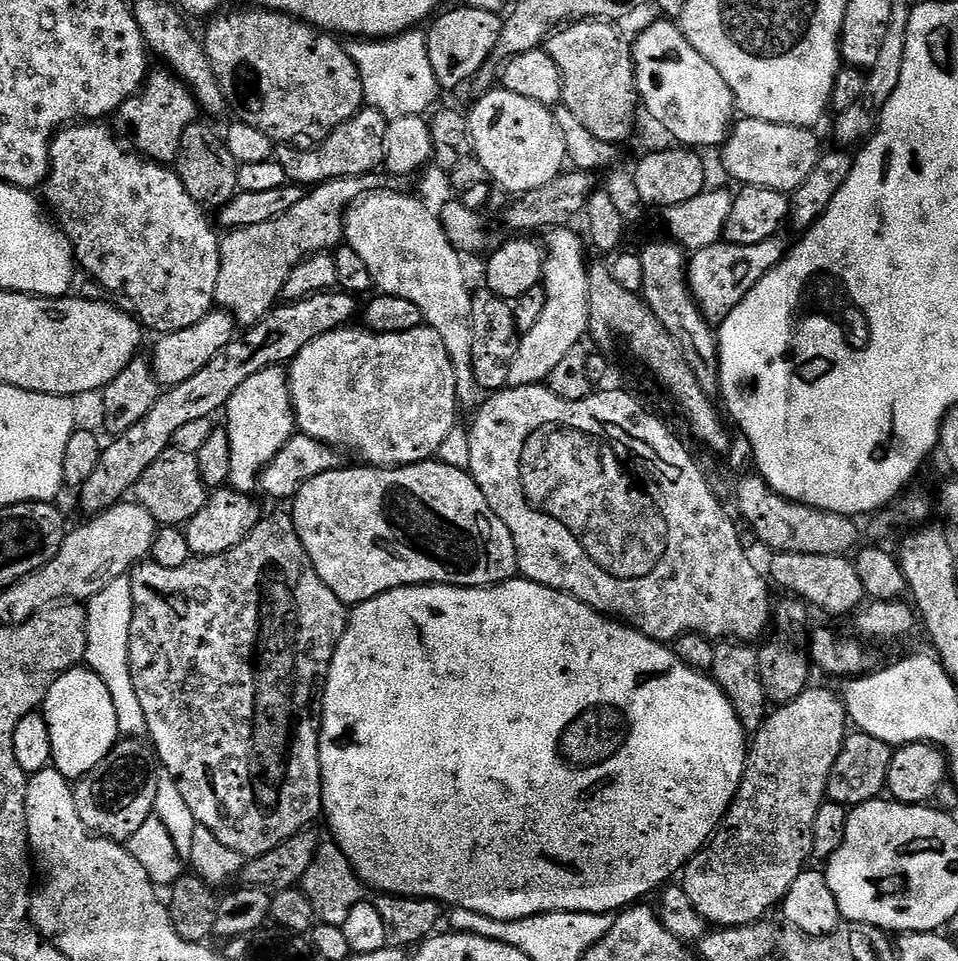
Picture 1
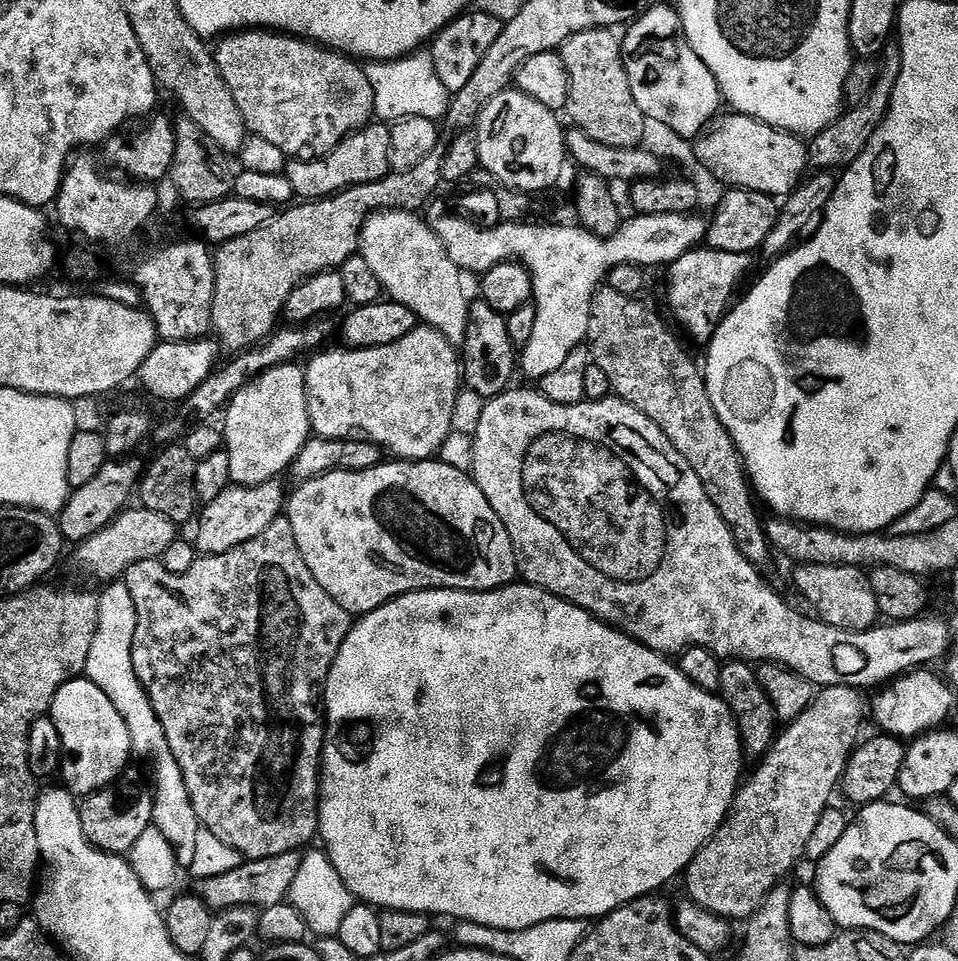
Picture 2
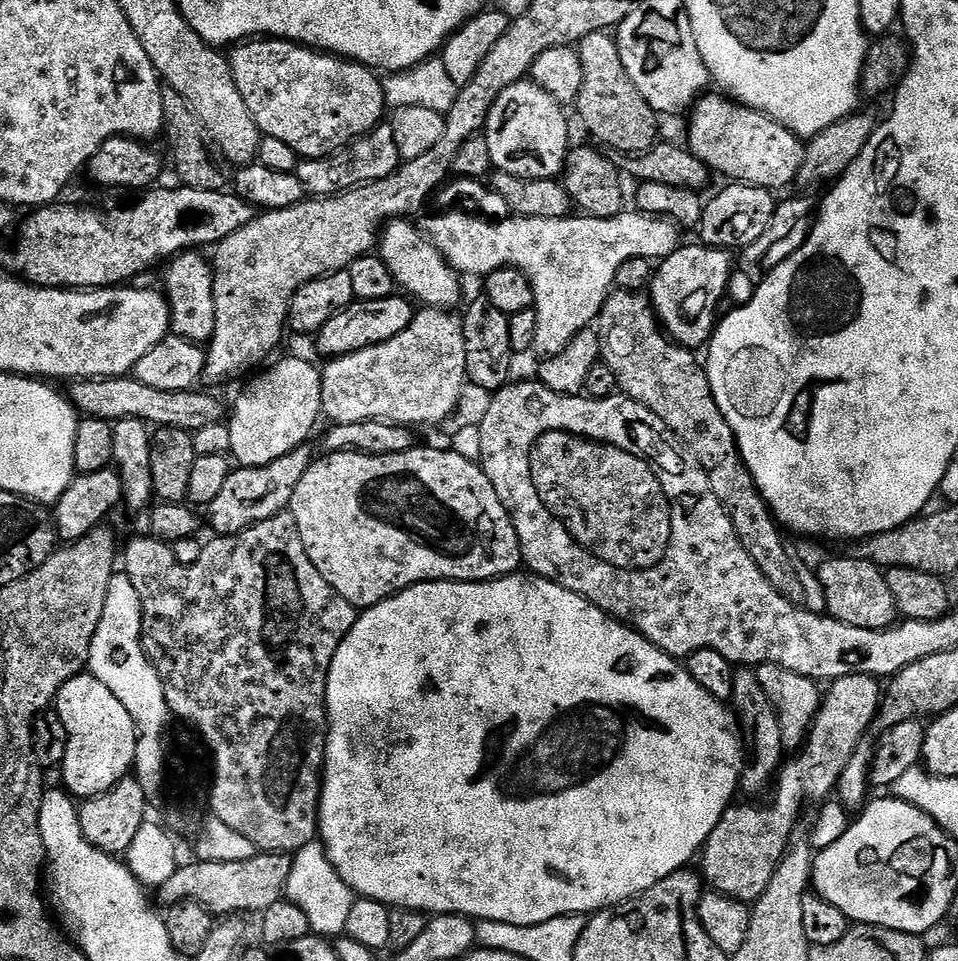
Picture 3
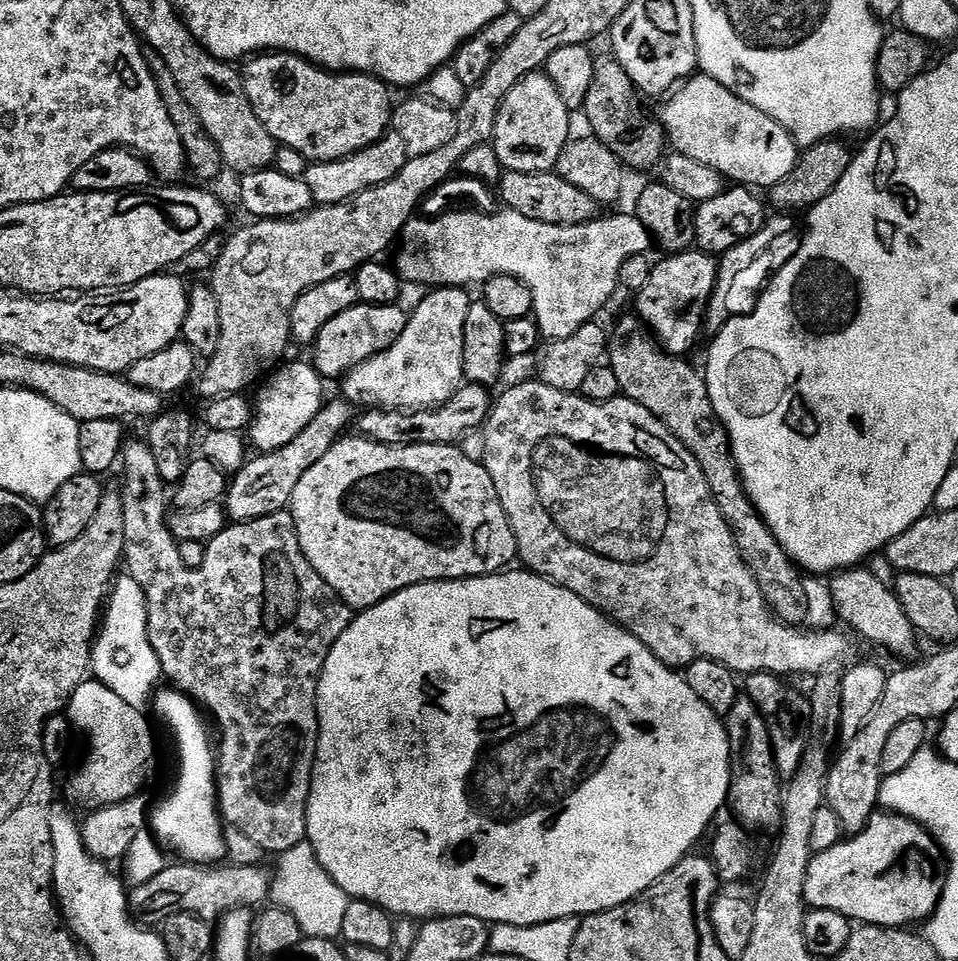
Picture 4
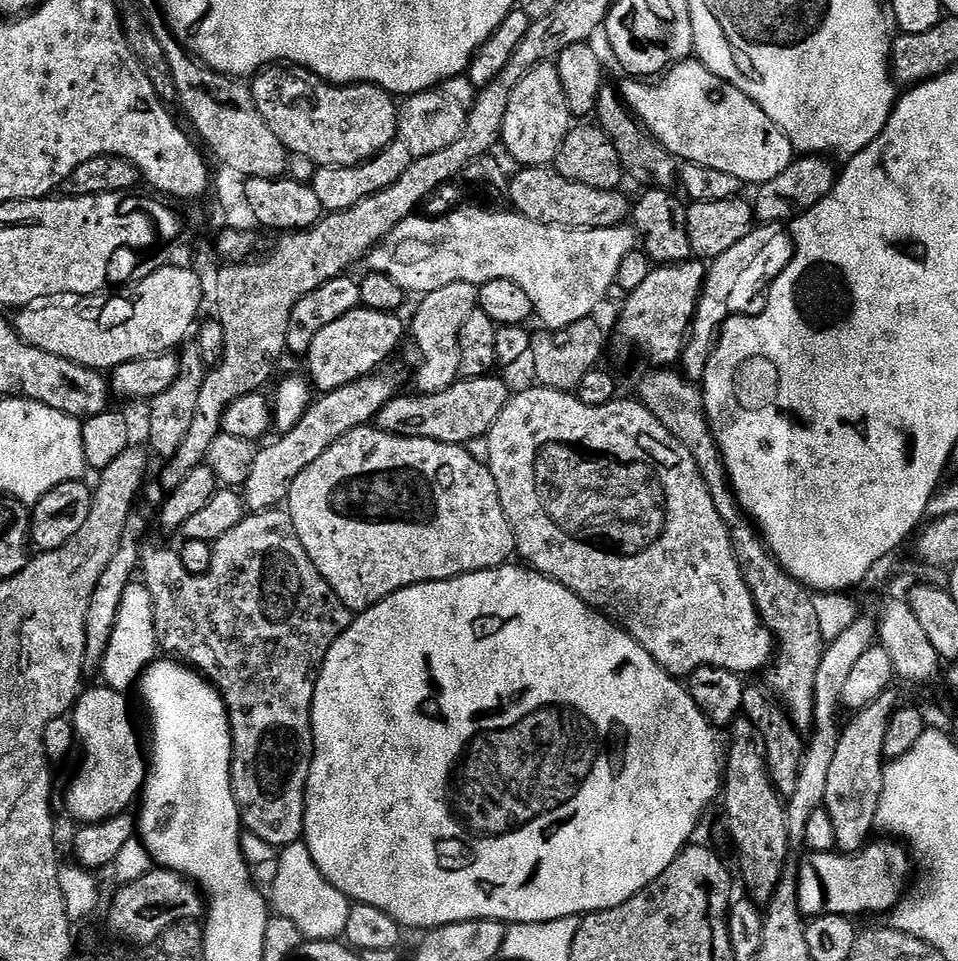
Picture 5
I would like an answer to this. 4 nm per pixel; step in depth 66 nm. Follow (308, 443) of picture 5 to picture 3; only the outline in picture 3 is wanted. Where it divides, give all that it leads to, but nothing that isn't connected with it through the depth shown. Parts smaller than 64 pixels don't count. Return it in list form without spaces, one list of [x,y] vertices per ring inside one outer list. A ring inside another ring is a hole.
[[[308,446],[296,448],[292,453],[261,468],[240,466],[229,471],[218,498],[214,498],[214,502],[206,508],[208,520],[216,531],[213,533],[217,537],[237,536],[250,526],[266,522],[285,511],[292,503],[294,490],[298,490],[298,482],[302,482],[302,474],[306,474],[306,470],[312,465],[314,453],[309,448]]]

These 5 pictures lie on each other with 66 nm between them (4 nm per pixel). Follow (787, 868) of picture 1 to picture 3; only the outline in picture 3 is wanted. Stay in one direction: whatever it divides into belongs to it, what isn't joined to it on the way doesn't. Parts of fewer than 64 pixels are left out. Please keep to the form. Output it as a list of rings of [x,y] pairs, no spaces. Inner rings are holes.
[[[847,676],[831,681],[829,688],[832,689],[823,693],[816,722],[808,731],[802,750],[781,767],[774,781],[772,801],[765,808],[730,806],[718,826],[714,826],[702,849],[702,876],[707,883],[708,880],[712,883],[713,893],[739,902],[755,902],[764,893],[766,886],[770,886],[770,878],[774,878],[774,870],[778,870],[788,853],[788,845],[797,835],[796,823],[804,812],[804,803],[807,800],[824,802],[835,793],[846,762],[867,737],[864,735],[868,727],[873,727],[882,699],[882,684],[877,677]]]

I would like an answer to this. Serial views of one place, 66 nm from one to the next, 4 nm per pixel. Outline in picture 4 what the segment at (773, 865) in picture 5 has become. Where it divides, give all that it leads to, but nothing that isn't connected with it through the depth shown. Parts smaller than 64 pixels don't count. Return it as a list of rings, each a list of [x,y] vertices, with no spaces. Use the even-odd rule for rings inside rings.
[[[747,694],[737,695],[734,706],[730,706],[724,720],[728,731],[730,754],[732,755],[732,777],[728,799],[730,809],[737,821],[749,833],[772,832],[779,829],[784,819],[782,781],[774,762],[774,746],[770,742],[770,730],[754,702]]]

